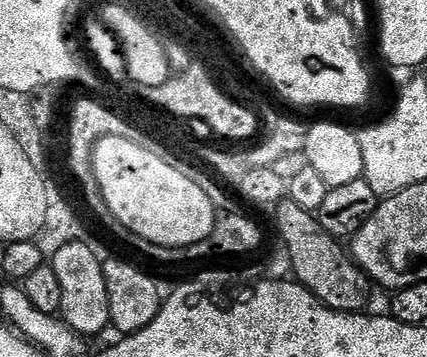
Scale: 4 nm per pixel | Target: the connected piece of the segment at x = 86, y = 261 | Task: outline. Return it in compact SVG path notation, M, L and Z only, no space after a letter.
M82 240L68 242L59 252L51 255L51 265L55 276L59 276L59 285L63 288L63 304L60 317L65 323L82 336L97 334L104 326L110 325L107 284L102 259Z

